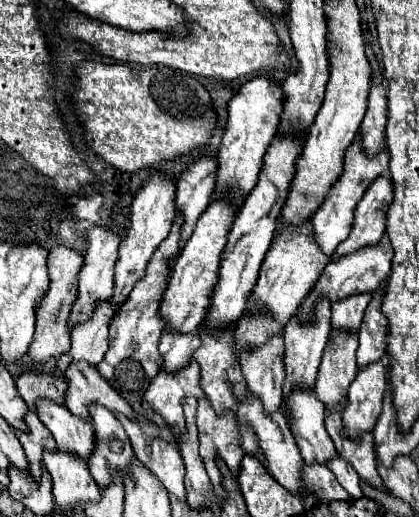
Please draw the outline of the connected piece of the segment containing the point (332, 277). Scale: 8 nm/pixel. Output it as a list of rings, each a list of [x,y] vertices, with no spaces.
[[[386,235],[380,239],[380,243],[372,245],[372,249],[360,249],[360,253],[340,257],[340,261],[330,261],[326,265],[326,269],[322,271],[322,275],[320,275],[318,283],[314,285],[314,289],[302,301],[300,319],[304,319],[304,321],[310,319],[310,313],[312,313],[312,307],[314,307],[316,299],[322,297],[322,295],[326,295],[330,301],[336,301],[336,299],[342,299],[342,297],[348,297],[348,295],[360,293],[360,291],[362,293],[374,291],[382,281],[386,281],[386,277],[390,273],[390,267],[392,267],[392,245],[390,245]]]

